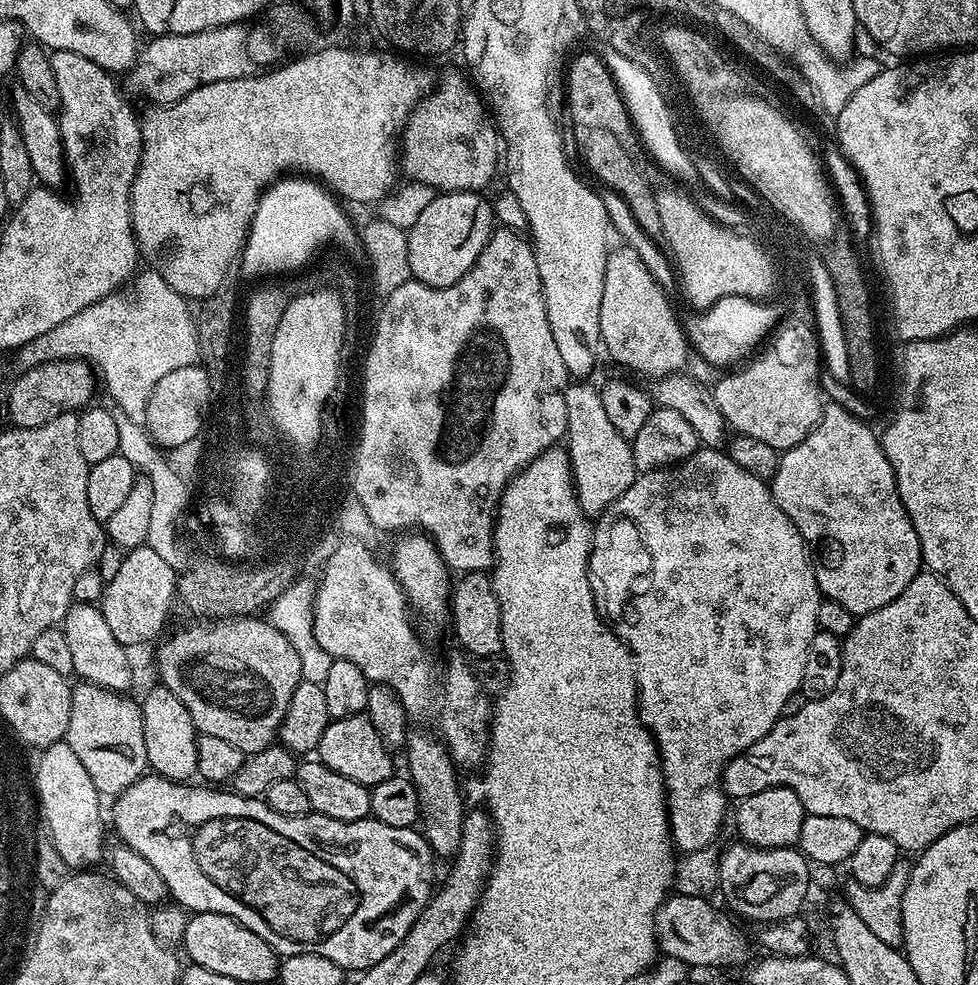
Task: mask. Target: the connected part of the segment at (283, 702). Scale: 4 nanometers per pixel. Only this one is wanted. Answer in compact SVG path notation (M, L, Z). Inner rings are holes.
M245 615L194 622L198 624L174 633L156 652L159 683L182 698L182 706L190 710L197 733L222 738L230 742L230 746L238 746L238 750L245 754L261 752L277 743L286 706L290 706L290 698L294 698L294 690L302 679L298 650L294 650L288 639L267 619L256 619L255 615Z

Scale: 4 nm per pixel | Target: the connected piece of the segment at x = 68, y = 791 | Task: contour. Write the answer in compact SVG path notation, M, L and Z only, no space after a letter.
M66 740L43 749L40 760L37 782L42 790L46 816L54 830L50 839L55 844L56 851L63 856L63 860L72 864L82 864L86 869L95 867L104 850L104 828L100 812L102 797L97 787L79 761L78 754L74 753Z

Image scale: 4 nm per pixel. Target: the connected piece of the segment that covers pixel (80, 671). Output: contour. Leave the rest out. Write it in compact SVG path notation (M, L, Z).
M73 603L64 615L62 627L66 634L66 643L70 646L71 655L74 661L74 673L81 681L89 684L97 684L99 688L105 688L111 692L127 693L128 687L132 684L132 660L128 657L129 649L114 638L110 631L110 626L106 623L106 618L102 610L96 604Z

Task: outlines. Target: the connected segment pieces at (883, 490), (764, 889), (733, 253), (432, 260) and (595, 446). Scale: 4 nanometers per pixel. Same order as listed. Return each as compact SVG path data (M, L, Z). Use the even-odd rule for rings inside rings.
M828 402L814 430L798 446L783 449L778 470L770 487L778 506L794 522L810 549L816 581L827 599L846 606L857 618L870 614L886 602L894 602L922 571L918 534L902 506L894 470L884 453L881 437L867 428L863 419L852 416L842 406Z
M735 842L728 849L720 852L720 886L719 895L724 895L724 900L733 908L731 911L737 917L745 916L753 920L756 926L773 924L797 915L801 911L804 899L810 889L810 864L799 847L790 848L755 848L752 844Z
M657 191L656 202L662 221L663 243L674 261L678 284L684 287L693 304L691 307L696 310L711 308L714 302L731 296L745 296L751 300L767 297L774 269L752 249L746 238L732 235L730 227L717 224L687 191L680 191Z
M441 192L418 214L418 222L407 229L412 280L445 288L458 282L478 262L478 254L494 231L493 205L480 192Z
M572 382L564 389L566 398L566 451L572 467L572 484L576 488L578 506L590 518L598 518L637 478L632 445L610 422L602 407L600 389L592 382Z

